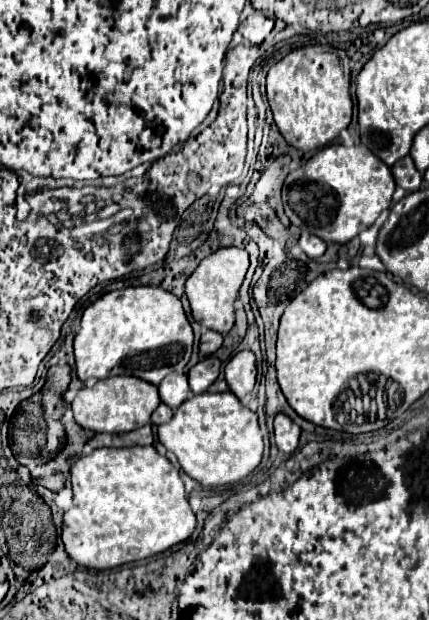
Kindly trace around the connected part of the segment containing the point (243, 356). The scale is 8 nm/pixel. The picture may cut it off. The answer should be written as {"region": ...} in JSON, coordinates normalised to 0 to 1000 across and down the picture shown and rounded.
{"region":[[[571,563],[557,566],[529,589],[524,589],[524,615],[534,627],[566,644],[576,634],[585,634],[594,611],[599,611],[599,592],[594,592],[594,573],[590,566]]]}

